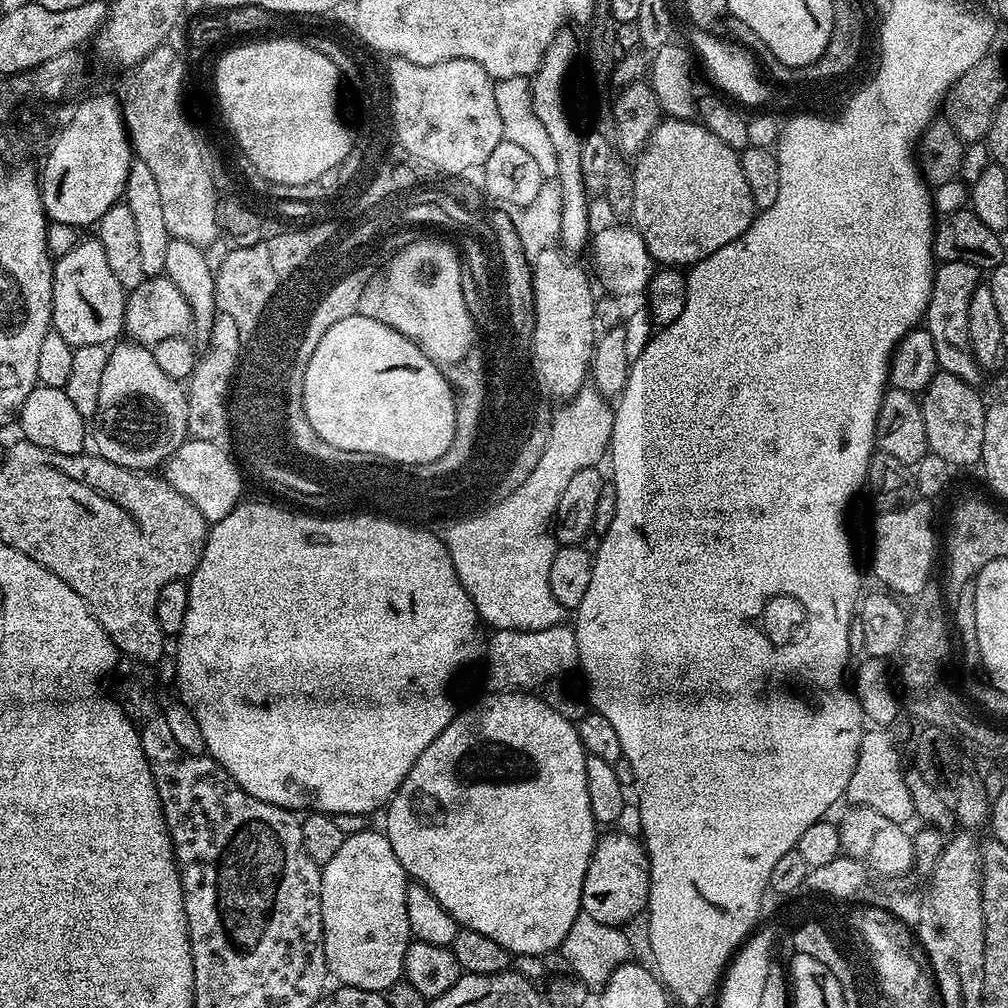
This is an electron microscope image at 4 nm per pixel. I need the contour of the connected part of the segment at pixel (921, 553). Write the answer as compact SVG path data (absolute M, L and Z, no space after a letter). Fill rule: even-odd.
M916 498L893 512L879 513L872 528L872 572L881 580L883 587L897 597L914 598L932 577L932 563L936 560L936 528L932 525L932 508L927 499Z

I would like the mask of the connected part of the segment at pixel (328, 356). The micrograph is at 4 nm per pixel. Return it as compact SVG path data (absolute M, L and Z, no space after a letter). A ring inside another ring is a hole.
M353 314L342 318L342 322L330 326L318 342L318 350L310 358L304 375L304 404L306 410L307 427L321 436L330 446L341 448L346 452L365 452L379 456L381 460L393 460L396 464L429 464L441 459L447 454L448 448L454 442L456 432L456 412L428 412L428 398L436 398L436 376L439 374L438 366L425 354L413 340L407 340L398 330L370 318L366 314Z

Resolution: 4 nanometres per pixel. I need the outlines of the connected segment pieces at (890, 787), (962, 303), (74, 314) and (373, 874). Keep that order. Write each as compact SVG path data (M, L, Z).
M870 728L865 731L862 738L862 746L859 747L858 762L855 763L854 774L851 775L850 786L845 792L847 801L855 807L864 807L877 810L891 821L900 823L909 823L909 819L913 819L915 812L913 810L913 800L910 798L908 781L905 771L899 769L902 760L896 746L893 736L884 728Z
M970 262L941 263L932 274L930 302L923 319L930 338L934 338L937 369L954 374L973 386L979 385L982 370L970 346L970 298L974 298L974 290L981 282L981 269L970 266Z
M97 238L81 239L70 254L59 257L52 266L52 328L73 348L94 346L95 344L111 345L116 335L124 332L124 301L126 289L121 286L106 262L106 253L102 242Z
M369 830L346 836L338 854L322 865L320 897L324 953L329 973L335 979L337 976L343 987L384 994L403 977L406 950L413 941L410 922L406 918L406 890L409 883L410 878L404 873L402 862L398 862L398 854L394 854L394 846L390 846L383 831Z

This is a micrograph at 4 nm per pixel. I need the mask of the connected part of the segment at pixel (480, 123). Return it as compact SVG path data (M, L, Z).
M398 56L387 66L387 74L391 83L391 90L395 91L396 114L398 118L424 118L421 124L414 123L416 132L428 134L426 140L434 140L430 144L432 154L426 154L430 158L427 165L429 169L440 172L468 172L471 168L483 169L486 158L490 158L490 153L494 146L498 146L504 139L502 130L502 114L498 114L498 105L494 99L496 85L491 76L478 66L478 62L467 60L466 58L454 58L446 62L436 62L435 68L427 68L418 62L410 62L406 58Z

